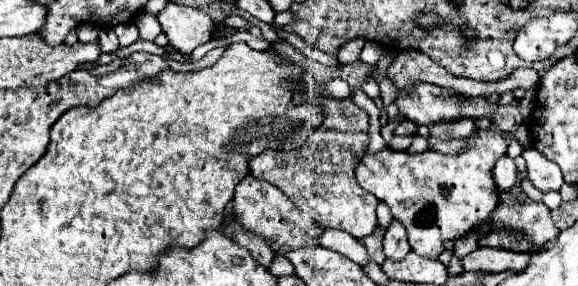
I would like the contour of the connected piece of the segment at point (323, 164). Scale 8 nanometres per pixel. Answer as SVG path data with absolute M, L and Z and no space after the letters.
M325 98L323 124L315 132L311 132L307 142L299 150L267 150L261 152L259 156L249 158L251 174L257 176L259 180L267 180L273 186L277 186L305 216L313 218L321 228L339 228L361 240L369 236L377 226L377 216L375 216L377 198L371 196L367 190L359 188L355 180L355 164L359 164L359 160L363 158L367 146L367 132L365 132L369 128L367 120L369 120L367 112L357 108L353 102Z

